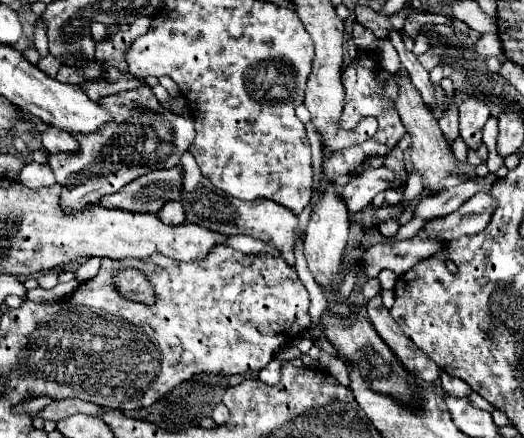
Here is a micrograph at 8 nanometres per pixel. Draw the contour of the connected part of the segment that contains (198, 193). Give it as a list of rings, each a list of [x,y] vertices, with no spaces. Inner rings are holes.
[[[186,151],[180,159],[180,165],[184,169],[184,185],[182,185],[182,207],[188,223],[202,225],[206,229],[214,229],[224,235],[250,235],[262,241],[268,241],[270,245],[278,247],[282,251],[282,257],[290,266],[294,266],[294,243],[298,241],[298,217],[290,213],[286,207],[270,201],[270,199],[254,199],[254,201],[238,201],[230,197],[228,193],[222,193],[220,189],[214,189],[214,185],[200,175],[200,169]]]

